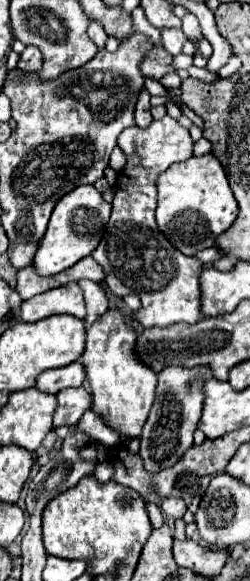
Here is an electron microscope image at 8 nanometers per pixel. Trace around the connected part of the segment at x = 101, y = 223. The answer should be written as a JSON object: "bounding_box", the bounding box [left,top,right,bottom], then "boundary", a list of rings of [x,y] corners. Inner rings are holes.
{"bounding_box":[34,184,112,276],"boundary":[[[92,184],[78,186],[76,190],[68,192],[64,198],[60,198],[60,202],[56,204],[56,210],[52,212],[52,218],[48,222],[48,230],[40,242],[40,248],[34,256],[34,266],[36,266],[38,274],[42,274],[42,276],[58,274],[58,272],[74,266],[78,260],[90,256],[106,230],[110,210],[112,210],[112,206],[102,198],[102,194]]]}

